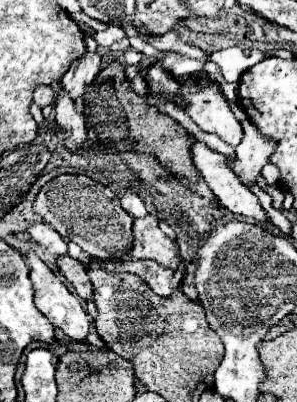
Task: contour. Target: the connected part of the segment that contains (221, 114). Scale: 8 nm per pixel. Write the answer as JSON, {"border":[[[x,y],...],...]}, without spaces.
{"border":[[[201,71],[201,79],[193,79],[195,73],[191,75],[185,75],[185,77],[175,77],[179,81],[179,91],[177,91],[177,97],[185,101],[185,113],[199,125],[199,129],[203,129],[205,133],[215,133],[219,135],[223,141],[227,141],[229,145],[239,145],[241,137],[243,137],[243,131],[241,131],[241,123],[233,117],[233,113],[229,111],[229,105],[227,105],[227,99],[221,91],[221,87],[217,83],[213,83],[207,73]]]}

